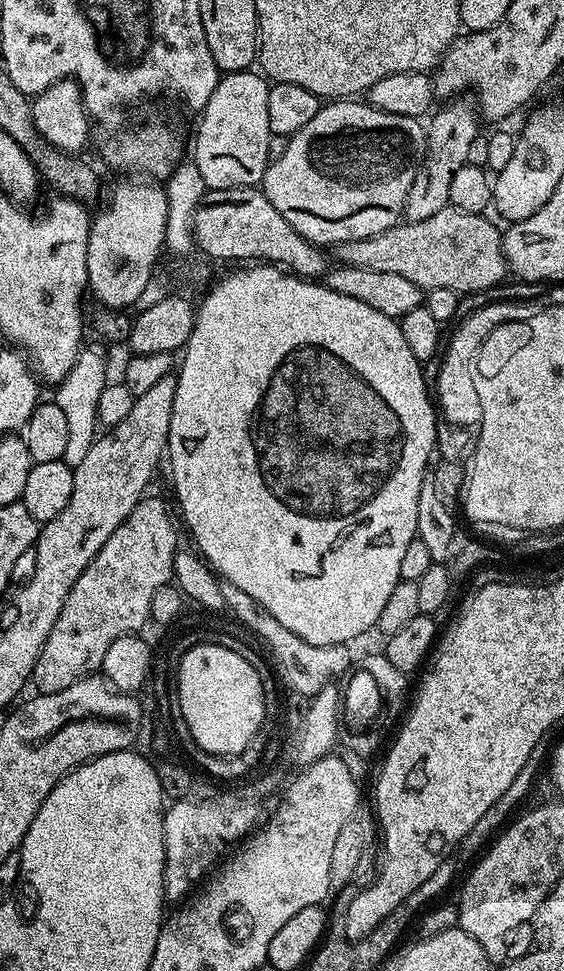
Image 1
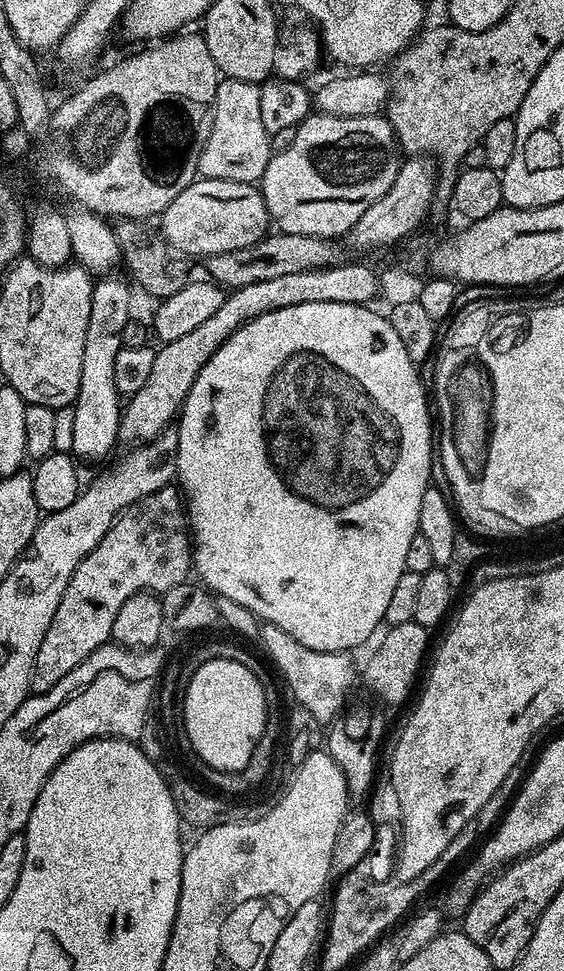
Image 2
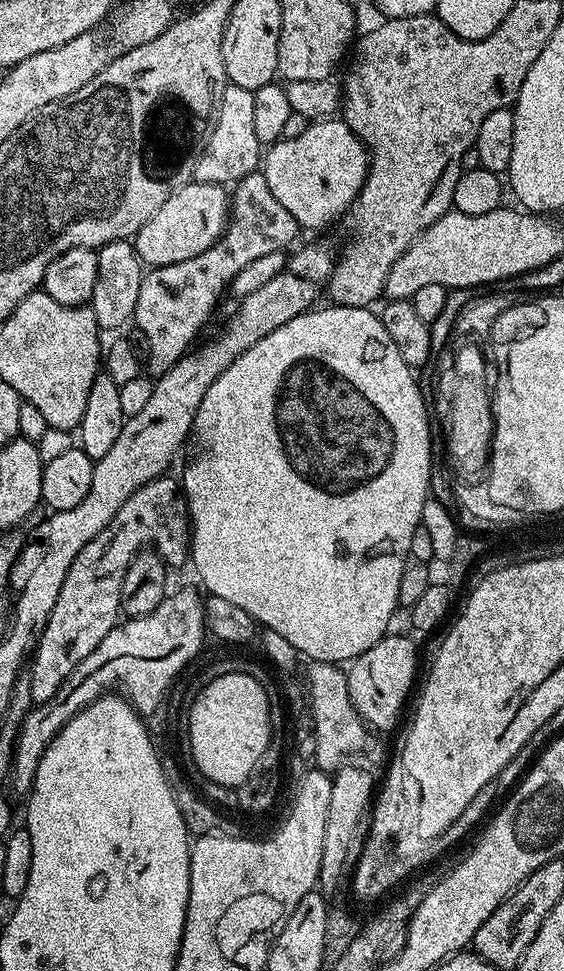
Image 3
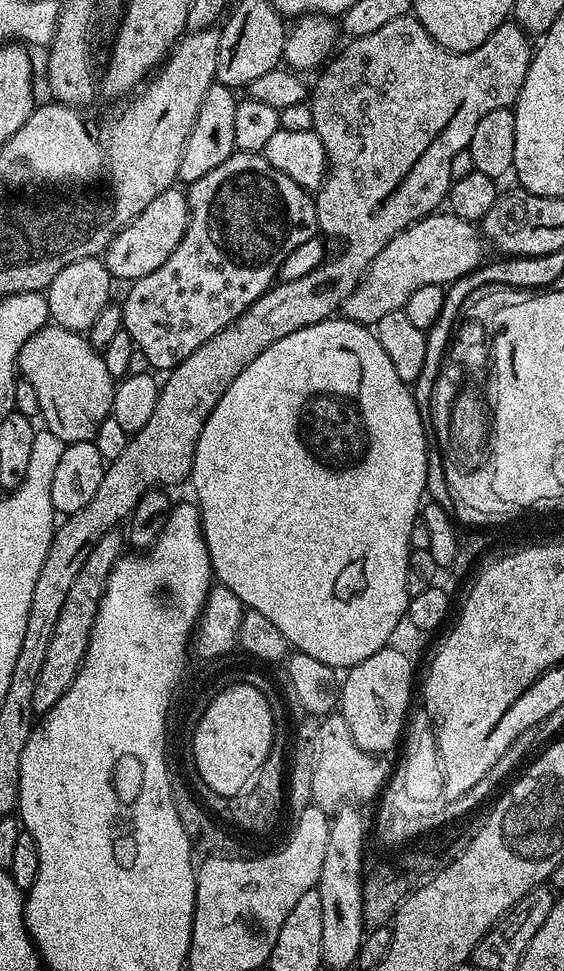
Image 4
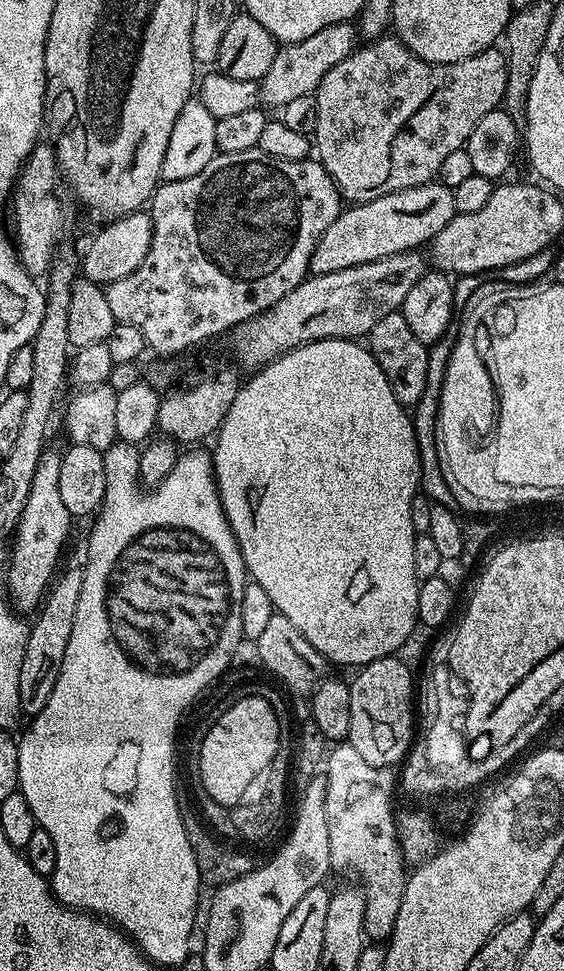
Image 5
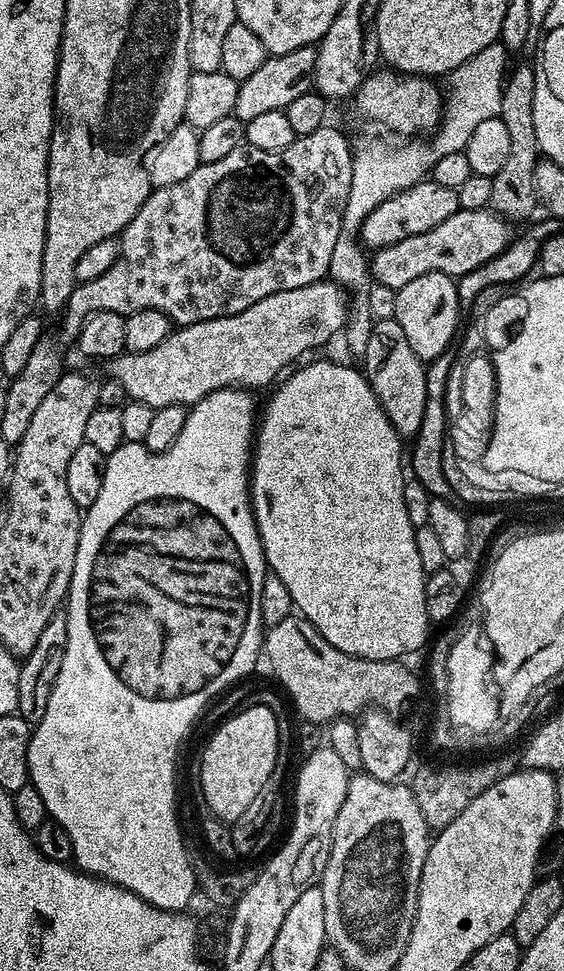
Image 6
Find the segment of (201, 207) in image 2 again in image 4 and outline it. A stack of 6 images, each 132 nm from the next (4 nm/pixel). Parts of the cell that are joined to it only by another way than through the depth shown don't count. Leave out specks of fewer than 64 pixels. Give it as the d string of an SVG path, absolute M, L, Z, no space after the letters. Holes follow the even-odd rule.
M179 187L166 189L142 214L138 214L116 237L110 241L102 253L106 270L113 281L131 282L138 278L146 278L146 274L154 274L170 254L174 254L174 246L182 242L182 234L186 234L188 225L188 198Z

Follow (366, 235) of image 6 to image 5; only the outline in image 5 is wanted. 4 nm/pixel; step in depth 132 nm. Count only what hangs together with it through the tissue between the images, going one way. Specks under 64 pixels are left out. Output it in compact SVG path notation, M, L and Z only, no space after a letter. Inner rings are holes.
M439 182L394 190L394 194L382 194L382 198L374 198L365 204L352 204L345 207L338 218L334 218L330 226L326 226L326 234L318 238L318 246L314 246L314 254L310 258L309 273L321 276L334 270L346 270L350 266L362 266L366 262L374 262L394 254L423 249L423 244L424 247L431 245L432 239L444 229L446 222L450 222L457 214L452 189Z

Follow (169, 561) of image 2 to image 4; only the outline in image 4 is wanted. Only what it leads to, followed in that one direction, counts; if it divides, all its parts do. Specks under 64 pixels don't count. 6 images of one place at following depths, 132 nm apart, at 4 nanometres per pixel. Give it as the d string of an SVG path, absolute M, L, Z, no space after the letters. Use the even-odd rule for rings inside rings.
M119 531L107 532L90 550L82 570L78 570L78 578L70 585L70 594L66 594L66 602L62 605L62 614L58 614L58 626L54 626L54 634L50 637L50 646L46 650L46 662L42 662L42 674L38 674L34 686L34 702L32 711L36 714L49 712L66 694L70 682L78 674L78 670L84 661L84 655L88 649L88 639L94 626L96 611L100 605L100 599L104 593L106 582L110 578L110 570L120 559L126 548L126 540Z

